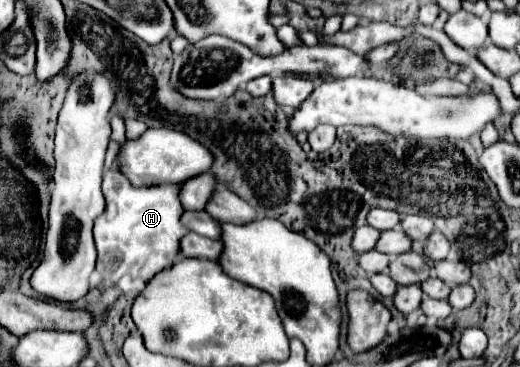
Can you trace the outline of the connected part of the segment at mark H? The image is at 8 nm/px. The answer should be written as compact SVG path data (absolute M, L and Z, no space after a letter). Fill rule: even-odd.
M114 161L112 167L104 173L104 183L102 183L102 191L106 197L106 207L104 213L96 219L94 223L94 241L96 241L96 249L98 249L98 263L96 263L96 271L102 275L102 281L106 285L114 285L120 281L120 277L130 275L132 279L142 279L144 283L148 283L156 273L170 269L176 261L182 259L180 255L180 239L190 231L188 227L184 227L180 223L184 207L180 203L180 185L154 185L154 187L134 187L124 173L120 171L120 163Z

